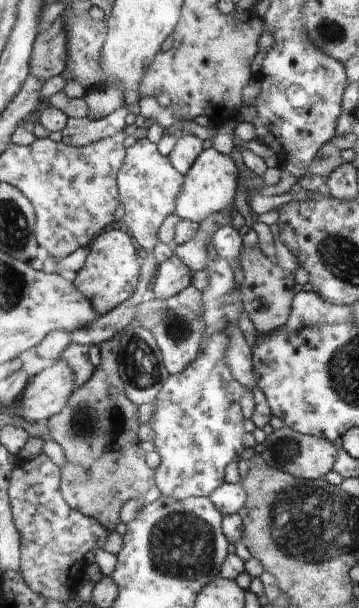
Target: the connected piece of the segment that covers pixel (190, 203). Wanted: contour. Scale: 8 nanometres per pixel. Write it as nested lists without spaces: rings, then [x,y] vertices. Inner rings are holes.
[[[208,148],[196,160],[196,164],[192,166],[192,170],[186,174],[184,192],[178,198],[174,214],[180,220],[190,220],[190,222],[202,224],[208,216],[220,214],[220,210],[226,210],[226,208],[232,206],[234,188],[236,188],[236,166],[232,164],[232,160],[228,156],[216,152],[214,148]]]

